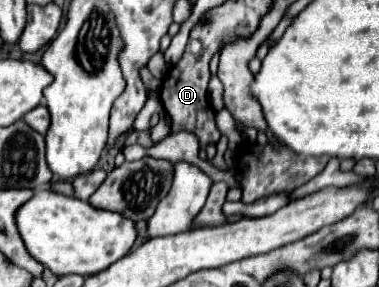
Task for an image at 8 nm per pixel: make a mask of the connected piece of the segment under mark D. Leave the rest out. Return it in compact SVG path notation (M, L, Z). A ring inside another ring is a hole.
M196 24L190 32L190 40L188 46L184 50L184 56L180 58L180 62L176 64L176 68L172 68L162 84L162 104L166 108L166 112L172 118L172 128L170 132L192 132L198 142L200 148L204 150L208 144L216 144L220 138L220 132L214 124L214 110L208 102L208 80L210 80L210 58L216 54L218 44L224 40L224 30L218 28L218 24L208 24L208 26L200 26Z

